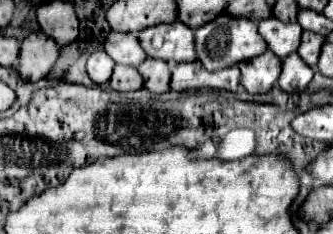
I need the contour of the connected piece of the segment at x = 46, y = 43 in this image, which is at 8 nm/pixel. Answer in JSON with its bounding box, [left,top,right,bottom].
[19,31,59,81]

